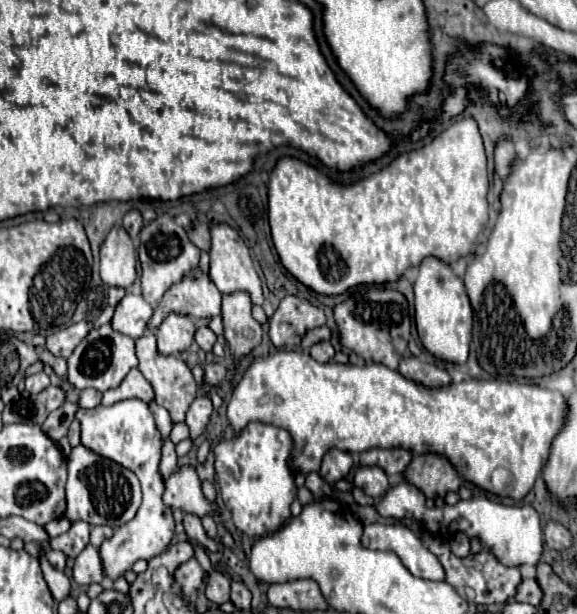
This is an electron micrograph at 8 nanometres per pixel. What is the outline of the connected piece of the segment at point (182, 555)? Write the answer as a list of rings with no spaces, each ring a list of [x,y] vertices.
[[[187,541],[179,542],[175,544],[176,549],[176,567],[180,565],[180,563],[184,563],[184,561],[188,561],[190,557],[194,557],[194,547],[192,547],[192,543]]]

